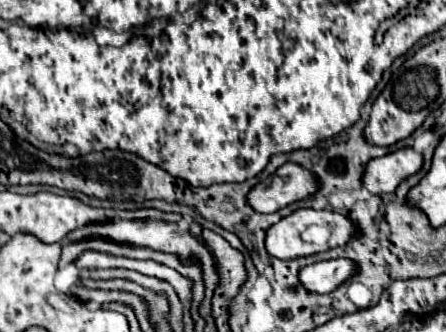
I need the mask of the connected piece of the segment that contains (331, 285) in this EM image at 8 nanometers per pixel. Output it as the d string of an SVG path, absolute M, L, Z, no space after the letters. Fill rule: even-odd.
M338 258L338 260L326 260L316 262L312 266L302 268L302 284L310 292L328 294L334 292L338 286L342 286L346 280L350 280L354 274L358 274L358 264L350 258Z

